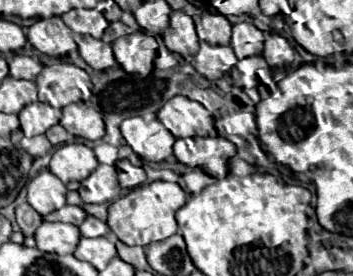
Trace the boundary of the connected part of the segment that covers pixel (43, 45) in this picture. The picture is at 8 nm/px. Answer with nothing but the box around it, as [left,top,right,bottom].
[27,16,77,58]

